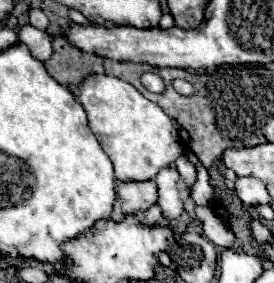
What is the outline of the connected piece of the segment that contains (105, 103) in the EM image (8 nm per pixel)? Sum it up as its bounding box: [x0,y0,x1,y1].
[79,76,183,182]

